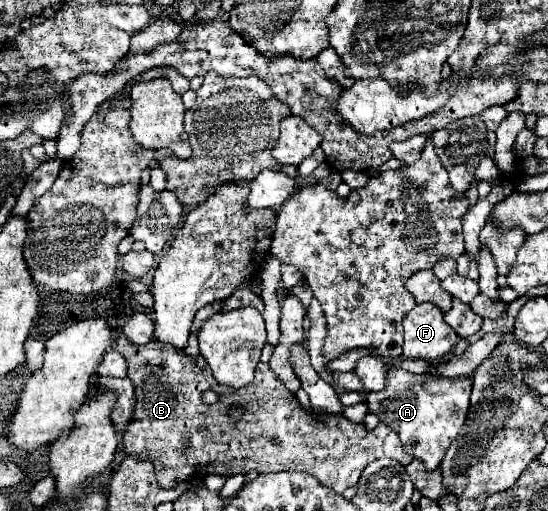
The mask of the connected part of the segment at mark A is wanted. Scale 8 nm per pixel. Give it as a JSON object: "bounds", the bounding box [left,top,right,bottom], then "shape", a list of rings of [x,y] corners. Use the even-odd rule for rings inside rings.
{"bounds":[366,370,472,470],"shape":[[[388,370],[386,388],[382,392],[368,392],[366,406],[370,414],[376,414],[380,422],[388,424],[402,440],[404,452],[424,462],[426,470],[438,468],[450,440],[458,436],[464,426],[468,402],[472,392],[472,378],[440,378],[432,374],[410,374],[406,370]]]}

